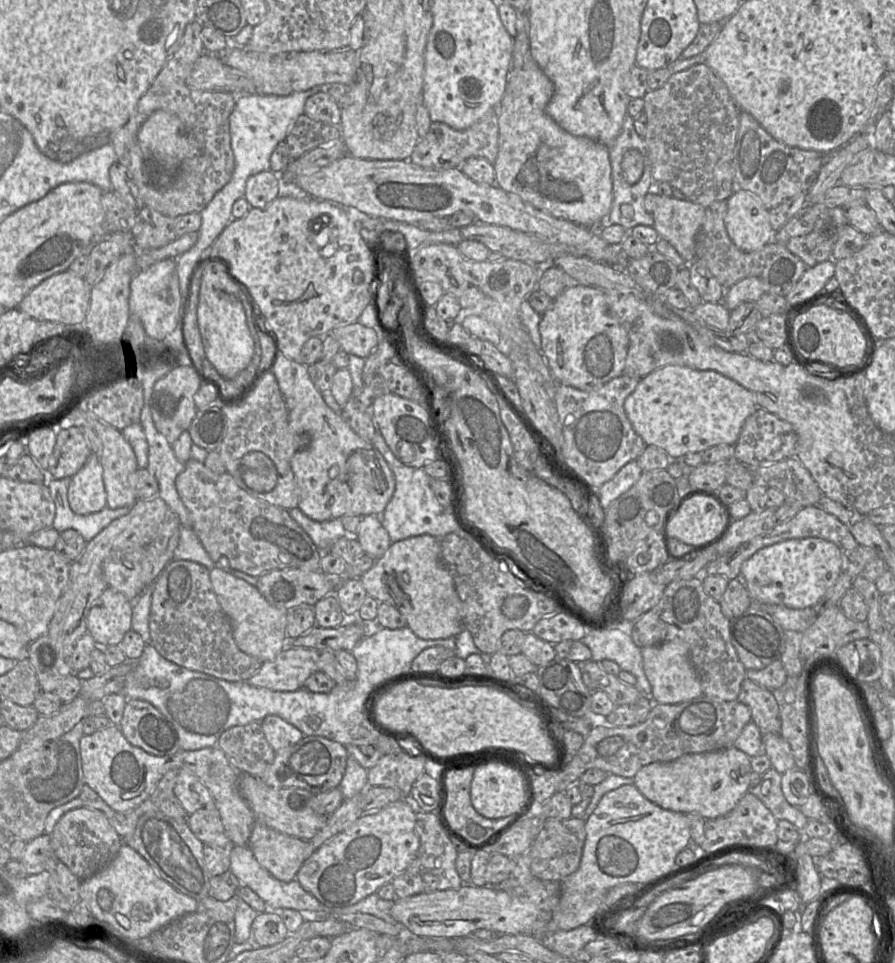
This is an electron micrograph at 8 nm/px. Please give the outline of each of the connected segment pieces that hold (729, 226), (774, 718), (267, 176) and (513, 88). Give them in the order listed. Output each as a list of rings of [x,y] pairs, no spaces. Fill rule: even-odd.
[[[747,190],[735,191],[727,199],[724,223],[729,238],[745,252],[760,250],[773,241],[776,232],[770,225],[769,210]]]
[[[745,678],[737,700],[750,708],[751,721],[757,725],[762,735],[780,734],[779,707],[771,691]]]
[[[272,170],[250,176],[246,182],[245,198],[250,208],[264,208],[279,194],[279,174]]]
[[[529,55],[522,68],[511,64],[504,95],[498,105],[498,154],[494,165],[495,184],[515,193],[556,218],[565,219],[583,227],[604,225],[613,202],[613,183],[609,148],[587,137],[574,136],[561,128],[545,111],[554,93],[551,80]]]

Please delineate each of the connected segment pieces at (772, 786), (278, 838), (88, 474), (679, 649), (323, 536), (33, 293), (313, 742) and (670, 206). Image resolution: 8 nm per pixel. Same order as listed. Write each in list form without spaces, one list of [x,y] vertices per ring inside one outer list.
[[[771,767],[761,775],[757,786],[749,788],[748,785],[748,792],[756,796],[777,821],[787,820],[802,833],[808,819],[802,814],[799,807],[792,806],[786,801],[781,789],[781,777],[782,774]]]
[[[256,820],[247,846],[253,852],[258,863],[273,877],[282,882],[290,882],[295,879],[304,861],[314,852],[310,840],[286,835]]]
[[[91,453],[85,465],[71,477],[68,502],[77,515],[93,514],[107,505],[103,468],[96,454]]]
[[[674,639],[662,644],[641,648],[644,673],[651,685],[651,699],[658,704],[679,704],[703,696],[700,679],[691,662],[689,645]]]
[[[299,507],[290,509],[289,514],[322,552],[329,552],[336,540],[348,535],[341,518],[318,522],[306,516]]]
[[[66,270],[40,282],[23,298],[18,309],[35,319],[81,326],[89,307],[90,289],[83,277]]]
[[[304,736],[294,746],[277,751],[272,765],[261,779],[273,788],[296,787],[319,794],[340,785],[347,758],[346,747],[339,742],[321,736]]]
[[[656,196],[656,207],[652,212],[653,227],[660,238],[668,241],[686,263],[695,259],[695,241],[705,217],[705,208],[689,200],[678,200],[674,197]]]

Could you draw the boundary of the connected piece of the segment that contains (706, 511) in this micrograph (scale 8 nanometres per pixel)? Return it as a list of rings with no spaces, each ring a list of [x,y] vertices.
[[[704,495],[686,500],[669,520],[666,535],[691,547],[698,547],[713,539],[725,524],[725,513],[717,501]]]

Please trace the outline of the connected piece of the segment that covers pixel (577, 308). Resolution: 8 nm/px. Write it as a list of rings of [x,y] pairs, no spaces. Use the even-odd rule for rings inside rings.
[[[582,284],[566,288],[553,299],[550,307],[541,315],[539,332],[541,352],[559,384],[590,391],[623,374],[629,337],[625,327],[610,313],[605,294],[601,289]]]

